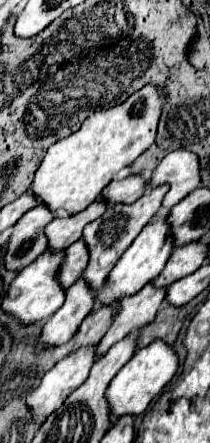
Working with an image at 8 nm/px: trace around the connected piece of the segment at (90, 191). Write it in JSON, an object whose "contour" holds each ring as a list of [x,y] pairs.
{"contour":[[[149,84],[129,96],[123,104],[89,116],[77,132],[55,142],[47,150],[29,186],[29,194],[33,194],[39,204],[49,206],[49,210],[53,210],[61,218],[85,210],[91,202],[99,198],[101,190],[111,182],[117,172],[127,168],[155,142],[157,122],[163,104],[165,98],[159,96],[157,86]]]}

